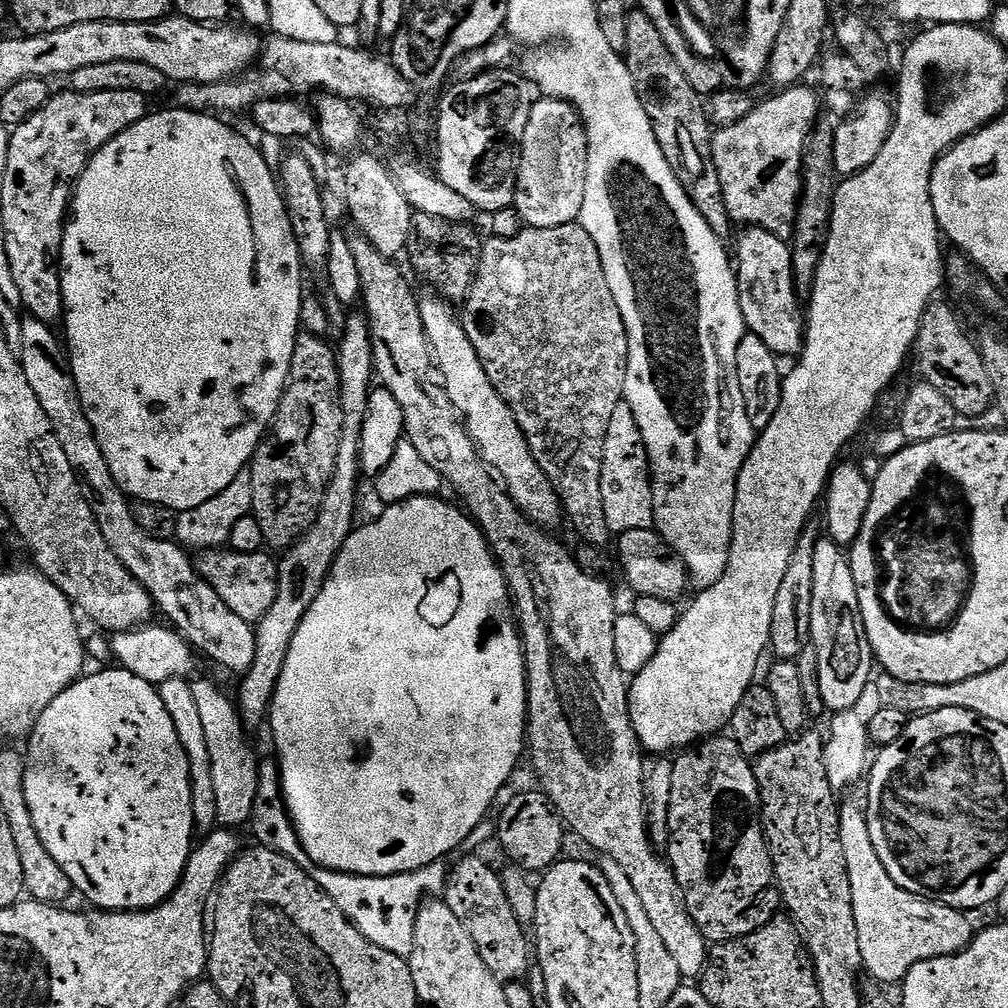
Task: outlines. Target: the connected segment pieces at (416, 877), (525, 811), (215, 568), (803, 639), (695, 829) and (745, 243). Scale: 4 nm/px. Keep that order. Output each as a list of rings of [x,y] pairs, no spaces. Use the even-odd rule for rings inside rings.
[[[440,862],[427,864],[416,872],[399,872],[396,876],[358,876],[355,872],[328,870],[323,873],[322,883],[325,892],[336,899],[336,905],[368,940],[408,958],[412,955],[416,916],[421,904],[429,894],[439,893],[445,887],[449,869],[444,866]]]
[[[543,790],[520,792],[500,812],[500,844],[516,864],[528,872],[543,873],[561,859],[565,825]]]
[[[264,550],[257,552],[208,552],[204,556],[202,572],[209,584],[216,587],[217,594],[232,607],[243,620],[258,622],[274,606],[274,598],[278,594],[277,557],[267,556]]]
[[[809,522],[794,546],[790,566],[782,577],[782,586],[778,586],[778,598],[774,598],[774,618],[770,626],[770,648],[780,658],[797,658],[812,639],[810,630],[810,610],[812,609],[812,591],[814,590],[814,552],[816,544],[822,538],[822,528],[816,522]]]
[[[728,734],[709,735],[707,738],[701,739],[695,746],[685,747],[677,756],[680,757],[675,757],[674,760],[674,778],[668,795],[670,806],[668,807],[667,831],[672,832],[672,841],[668,844],[666,856],[672,865],[672,871],[676,873],[680,887],[684,890],[690,914],[696,919],[701,929],[721,928],[722,931],[728,932],[724,934],[743,934],[752,931],[753,928],[763,928],[769,920],[777,915],[776,907],[781,907],[782,893],[776,879],[774,852],[766,835],[766,821],[762,815],[760,803],[760,783],[756,781],[756,769],[753,761],[745,756],[743,750],[738,746],[738,742]]]
[[[748,226],[741,232],[744,233],[736,244],[736,252],[734,248],[734,256],[738,261],[734,271],[736,283],[740,286],[745,329],[762,338],[776,357],[799,357],[806,335],[806,312],[801,297],[796,294],[789,241],[761,226]]]

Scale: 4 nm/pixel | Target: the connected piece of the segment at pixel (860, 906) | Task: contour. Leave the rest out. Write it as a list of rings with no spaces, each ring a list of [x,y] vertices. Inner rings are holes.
[[[856,804],[840,808],[840,841],[850,878],[860,959],[867,972],[878,979],[876,981],[903,981],[918,962],[935,956],[953,956],[972,941],[974,927],[959,907],[940,898],[929,898],[919,891],[907,892],[892,877],[895,875],[882,862],[878,850],[874,850],[868,818],[861,805],[860,808]]]

